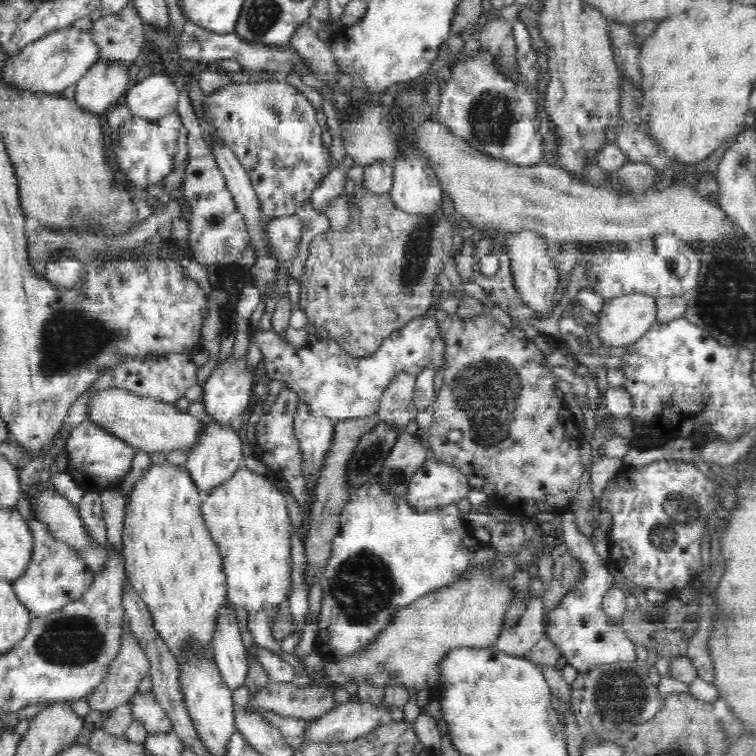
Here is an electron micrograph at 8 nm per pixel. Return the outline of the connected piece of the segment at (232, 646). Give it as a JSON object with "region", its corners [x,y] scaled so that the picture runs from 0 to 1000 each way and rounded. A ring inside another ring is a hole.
{"region":[[[302,796],[290,807],[279,852],[280,870],[307,917],[316,907],[324,906],[328,892],[328,876],[311,806],[312,803]]]}

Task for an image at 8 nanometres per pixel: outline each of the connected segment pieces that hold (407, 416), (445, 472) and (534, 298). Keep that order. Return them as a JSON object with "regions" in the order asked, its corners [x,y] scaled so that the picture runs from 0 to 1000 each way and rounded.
{"regions":[[[[529,491],[520,497],[501,529],[503,558],[534,569],[540,558],[550,553],[553,541],[546,533],[550,504],[550,496],[537,491]]],[[[575,607],[563,608],[542,634],[537,661],[548,673],[567,676],[606,665],[622,647],[607,619]]],[[[690,303],[683,310],[667,311],[665,320],[669,323],[669,336],[673,341],[677,341],[676,357],[679,357],[679,372],[685,390],[706,411],[722,413],[722,409],[728,407],[728,393],[733,392],[738,376],[738,360],[735,360],[730,341],[722,333],[725,325],[722,325],[721,313],[705,303]]]]}

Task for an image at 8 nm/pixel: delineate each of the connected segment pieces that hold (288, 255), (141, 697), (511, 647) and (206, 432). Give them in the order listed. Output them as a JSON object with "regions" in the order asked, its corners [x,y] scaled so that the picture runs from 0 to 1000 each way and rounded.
{"regions":[[[[394,284],[356,288],[353,310],[361,333],[370,345],[392,344],[399,315],[399,295]]],[[[201,915],[180,917],[175,930],[175,952],[185,954],[197,972],[214,972],[229,967],[228,954],[220,940],[208,930]]],[[[702,791],[685,825],[667,833],[649,854],[675,868],[694,869],[714,845],[720,845],[720,813],[718,791]]],[[[304,558],[272,561],[262,575],[262,582],[251,593],[247,603],[246,619],[250,619],[251,630],[257,639],[266,647],[269,656],[276,652],[286,642],[294,640],[303,632],[315,615],[321,611],[320,581],[316,573],[310,570]]]]}

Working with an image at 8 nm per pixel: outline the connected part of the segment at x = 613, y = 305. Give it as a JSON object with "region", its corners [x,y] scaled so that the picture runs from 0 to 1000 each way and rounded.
{"region":[[[828,388],[802,397],[796,410],[788,415],[791,435],[788,443],[802,455],[831,458],[854,442],[869,427],[869,396],[856,388]]]}

